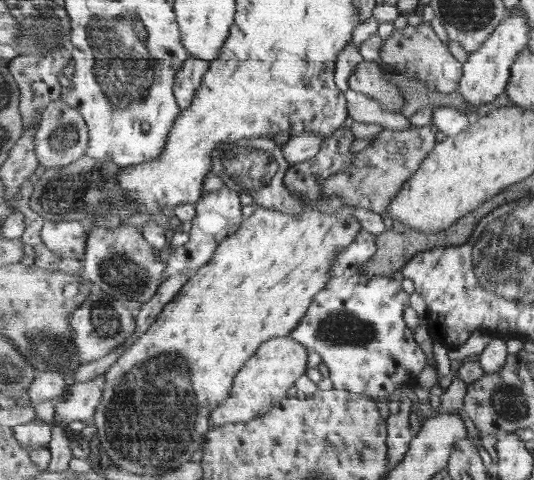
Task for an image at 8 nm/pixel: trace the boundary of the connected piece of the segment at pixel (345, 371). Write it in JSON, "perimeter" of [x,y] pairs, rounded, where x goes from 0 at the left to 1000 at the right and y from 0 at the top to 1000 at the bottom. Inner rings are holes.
{"perimeter":[[[678,479],[657,510],[629,527],[616,569],[620,581],[592,615],[573,658],[562,667],[560,679],[554,679],[545,698],[579,731],[603,740],[603,750],[616,769],[622,800],[633,815],[650,815],[665,827],[693,825],[697,833],[704,833],[704,842],[717,838],[725,844],[730,829],[747,817],[749,804],[768,800],[779,783],[794,775],[801,746],[775,708],[775,690],[764,683],[757,667],[757,646],[768,633],[768,613],[753,600],[753,588],[734,583],[727,575],[680,571],[680,560],[708,523],[704,494]]]}

